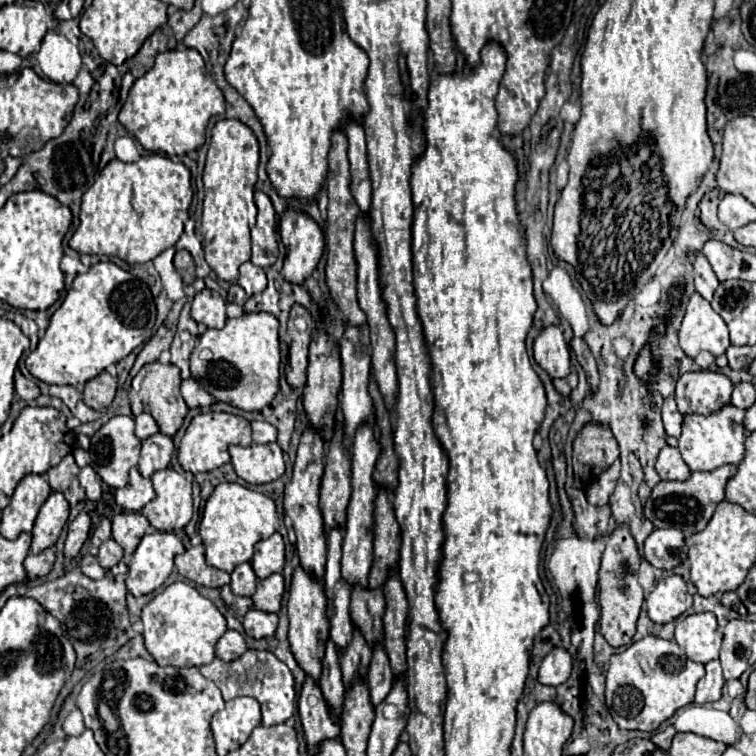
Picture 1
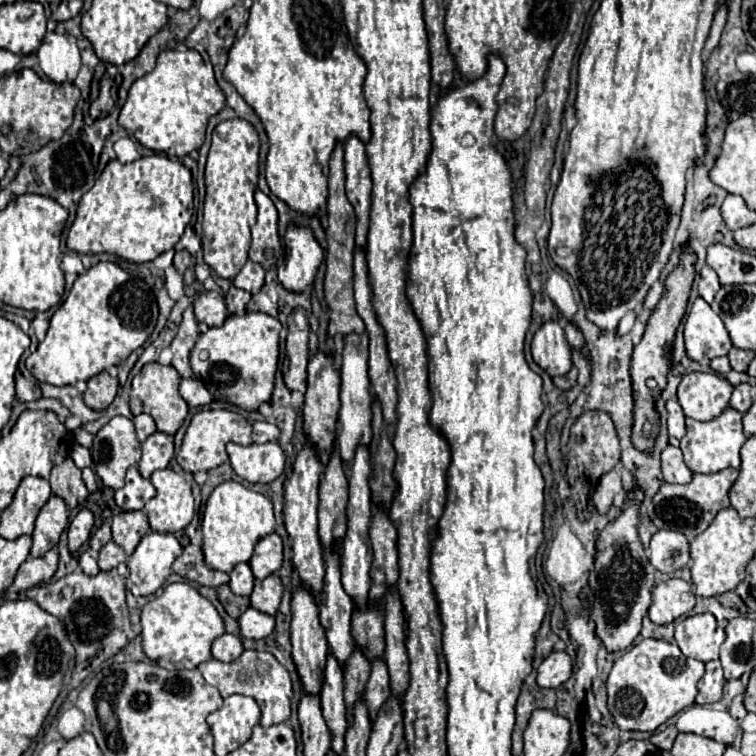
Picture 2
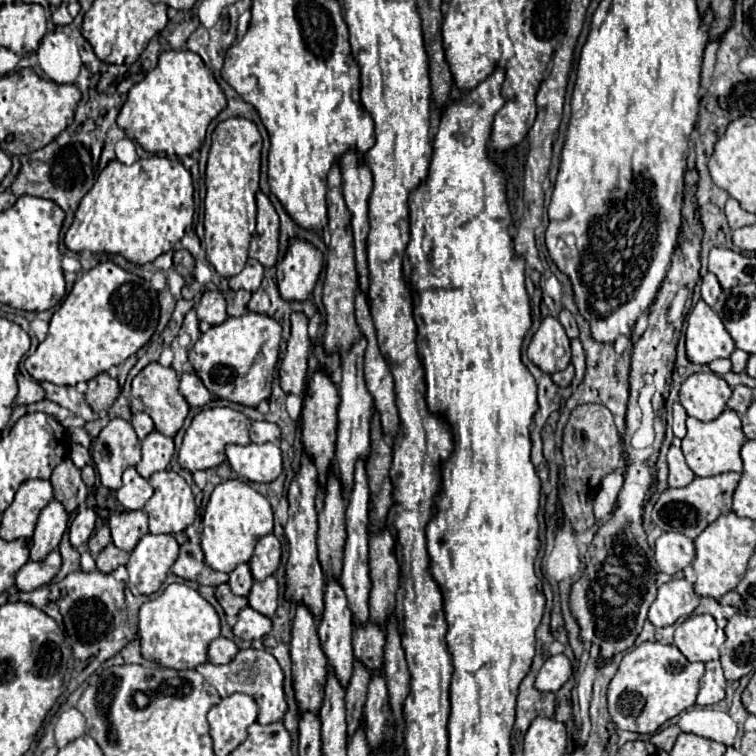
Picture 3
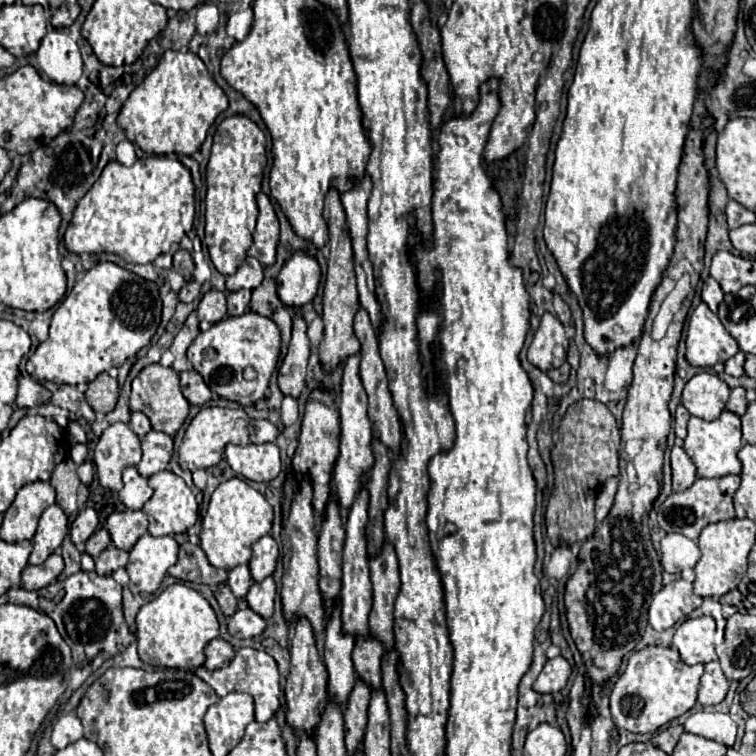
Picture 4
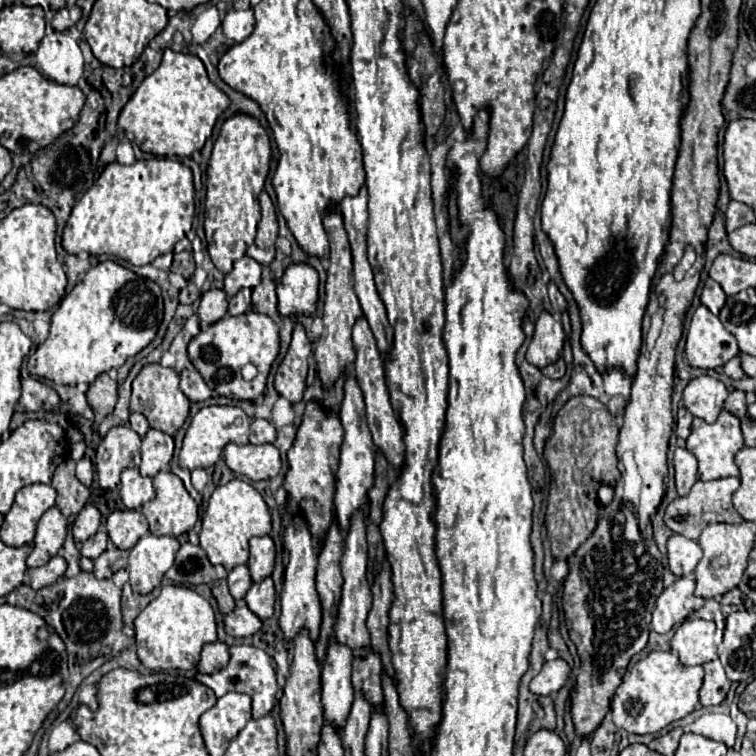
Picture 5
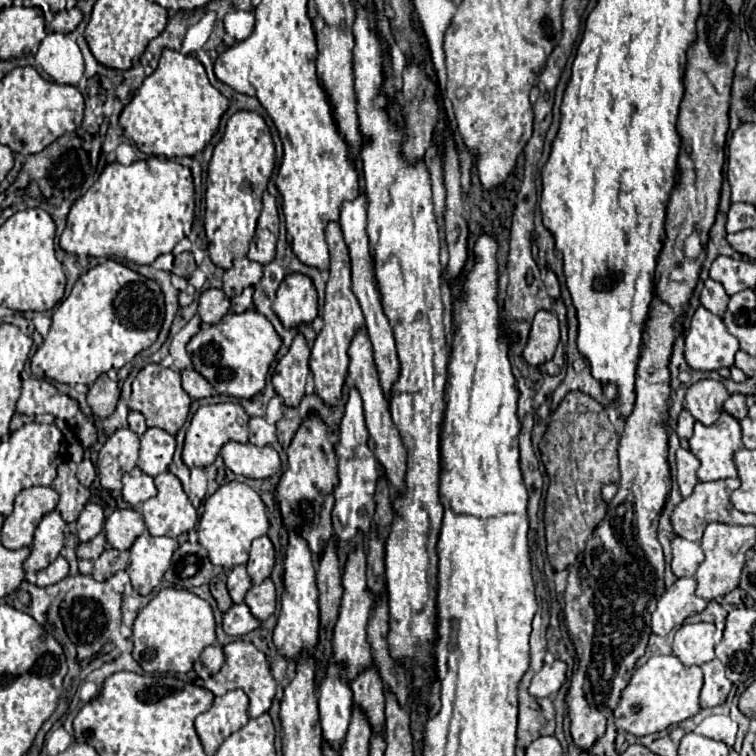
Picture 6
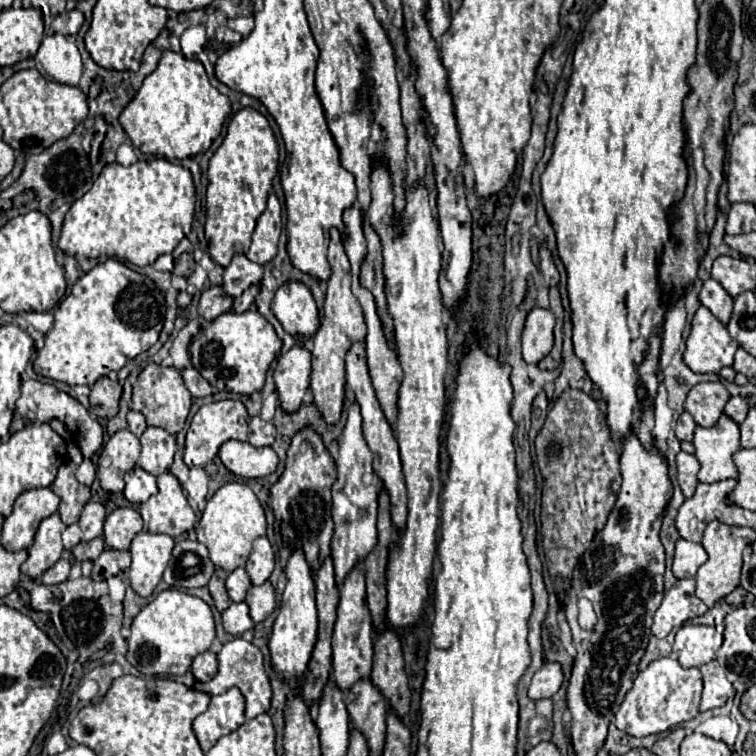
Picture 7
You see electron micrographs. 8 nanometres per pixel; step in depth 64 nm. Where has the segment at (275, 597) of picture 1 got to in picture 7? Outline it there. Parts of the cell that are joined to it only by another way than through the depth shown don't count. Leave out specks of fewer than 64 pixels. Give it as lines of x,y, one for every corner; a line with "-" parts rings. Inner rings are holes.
266,580
260,586
252,586
250,592
246,594
246,604
250,606
250,616
254,622
266,620
274,608
276,608
276,598
274,598
274,588

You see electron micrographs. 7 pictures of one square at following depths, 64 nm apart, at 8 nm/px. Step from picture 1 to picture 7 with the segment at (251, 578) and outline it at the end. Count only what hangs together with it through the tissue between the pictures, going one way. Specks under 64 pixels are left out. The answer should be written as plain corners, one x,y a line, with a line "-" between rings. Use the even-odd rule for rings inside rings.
236,568
226,578
226,588
228,588
228,596
232,602
242,602
250,586
252,586
252,582
250,582
244,568

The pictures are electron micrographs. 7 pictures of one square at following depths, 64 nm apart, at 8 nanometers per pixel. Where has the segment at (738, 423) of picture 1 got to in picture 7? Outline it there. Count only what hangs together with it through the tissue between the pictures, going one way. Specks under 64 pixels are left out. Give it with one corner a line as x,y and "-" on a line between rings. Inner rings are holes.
722,414
712,428
698,426
692,444
696,448
694,456
700,462
700,482
718,482
738,476
732,456
740,450
740,428
730,416

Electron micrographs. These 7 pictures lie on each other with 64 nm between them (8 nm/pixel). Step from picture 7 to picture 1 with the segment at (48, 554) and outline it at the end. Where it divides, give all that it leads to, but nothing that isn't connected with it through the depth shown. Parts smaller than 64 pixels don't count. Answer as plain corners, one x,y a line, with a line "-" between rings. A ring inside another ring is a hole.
52,492
48,500
42,504
38,518
34,522
30,552
38,554
44,548
54,546
66,522
68,522
68,502
60,492

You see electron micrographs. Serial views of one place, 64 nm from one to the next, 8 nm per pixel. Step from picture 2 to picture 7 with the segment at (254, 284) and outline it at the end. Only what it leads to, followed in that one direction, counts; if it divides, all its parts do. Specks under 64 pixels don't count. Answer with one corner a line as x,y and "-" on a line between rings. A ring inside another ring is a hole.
244,254
232,258
230,266
224,270
224,292
228,296
240,296
248,286
258,284
262,280
262,266
250,262

